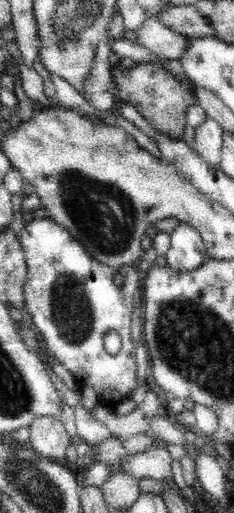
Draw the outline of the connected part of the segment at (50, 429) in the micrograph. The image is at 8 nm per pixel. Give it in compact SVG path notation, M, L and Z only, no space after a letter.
M43 415L30 425L31 448L35 454L59 464L66 463L67 447L71 443L59 417Z

